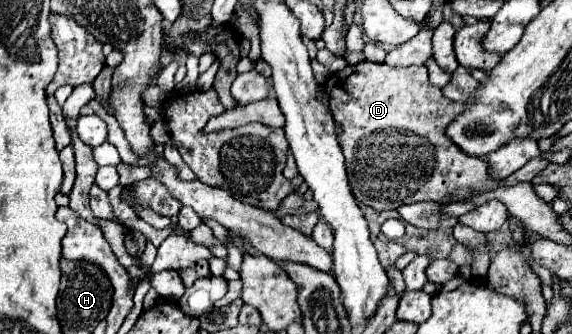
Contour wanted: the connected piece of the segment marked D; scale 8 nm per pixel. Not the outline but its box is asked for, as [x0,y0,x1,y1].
[322,61,500,211]

